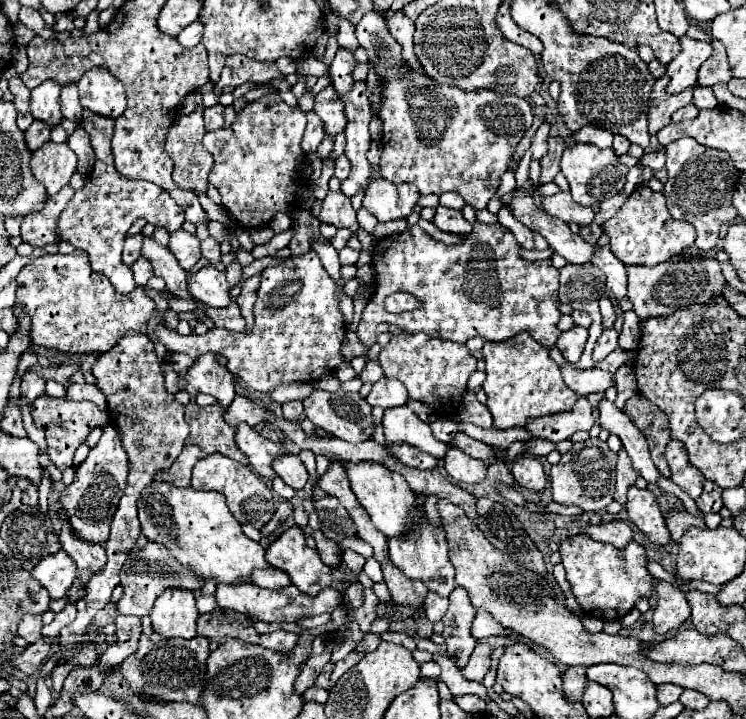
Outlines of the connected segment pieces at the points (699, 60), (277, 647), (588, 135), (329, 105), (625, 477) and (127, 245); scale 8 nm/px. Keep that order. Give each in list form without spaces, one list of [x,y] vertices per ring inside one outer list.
[[[682,37],[682,51],[678,57],[666,67],[666,75],[670,77],[670,83],[666,85],[666,93],[680,93],[686,87],[696,85],[696,75],[700,65],[712,55],[712,45],[694,41],[690,37]]]
[[[280,629],[270,635],[260,635],[258,645],[264,645],[266,649],[272,649],[272,651],[290,651],[290,649],[294,649],[296,639],[298,639],[298,635]]]
[[[586,125],[584,129],[576,131],[572,137],[574,137],[576,143],[592,143],[600,149],[612,147],[612,135],[606,129],[600,129],[600,127],[594,127],[594,125]]]
[[[332,85],[322,89],[314,97],[314,113],[322,119],[326,135],[336,137],[346,129],[346,117],[344,117],[344,105]]]
[[[624,447],[618,451],[618,465],[616,465],[616,491],[614,491],[614,499],[620,503],[620,505],[626,505],[626,493],[628,493],[628,487],[636,483],[638,479],[638,471],[632,467],[632,461],[630,457],[626,455]]]
[[[132,235],[132,237],[126,237],[124,241],[124,251],[122,251],[122,263],[124,265],[132,265],[138,257],[140,257],[140,247],[142,247],[142,235]]]

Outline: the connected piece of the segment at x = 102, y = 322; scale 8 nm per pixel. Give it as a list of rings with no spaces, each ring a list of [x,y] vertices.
[[[78,249],[70,255],[58,253],[32,259],[32,263],[18,273],[16,281],[16,303],[32,317],[32,343],[54,349],[56,353],[106,353],[126,331],[146,331],[146,323],[154,313],[154,301],[142,287],[136,287],[128,295],[120,295],[106,277],[90,269],[86,253]]]

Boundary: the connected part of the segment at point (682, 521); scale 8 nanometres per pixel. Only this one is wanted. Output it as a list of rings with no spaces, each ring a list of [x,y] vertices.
[[[670,509],[670,511],[666,513],[666,525],[668,525],[668,531],[670,531],[670,535],[672,535],[672,539],[674,539],[676,543],[680,543],[682,535],[684,535],[690,527],[698,527],[698,529],[700,529],[700,527],[706,527],[706,525],[704,525],[704,519],[690,515],[686,509]]]

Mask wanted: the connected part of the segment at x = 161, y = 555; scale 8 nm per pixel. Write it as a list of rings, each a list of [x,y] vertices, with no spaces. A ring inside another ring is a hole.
[[[148,541],[136,553],[132,553],[132,551],[128,553],[126,563],[122,565],[120,579],[122,579],[120,583],[124,587],[124,595],[116,603],[118,615],[138,615],[138,617],[150,615],[150,609],[152,609],[156,597],[160,597],[166,589],[198,591],[204,585],[202,577],[198,577],[188,565],[174,561],[174,557],[168,553],[168,549],[162,543],[154,543],[154,541]]]

